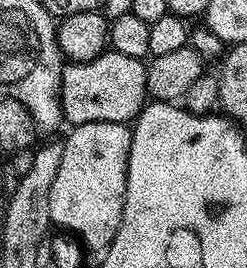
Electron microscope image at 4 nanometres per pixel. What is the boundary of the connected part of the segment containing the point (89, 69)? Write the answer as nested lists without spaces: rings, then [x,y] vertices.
[[[106,51],[90,61],[66,64],[61,70],[61,116],[70,126],[100,121],[133,123],[146,104],[147,65],[140,57]]]

